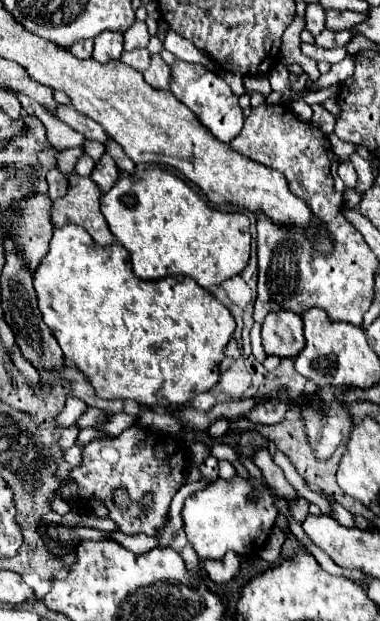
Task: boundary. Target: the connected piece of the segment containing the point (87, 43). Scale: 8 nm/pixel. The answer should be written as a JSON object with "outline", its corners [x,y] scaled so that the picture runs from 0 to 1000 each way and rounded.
{"outline":[[[216,64],[216,68],[200,68],[184,84],[205,93],[237,93],[242,90],[242,81],[247,81],[247,64]]]}

